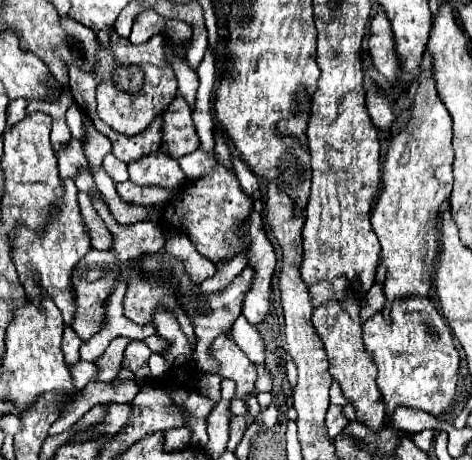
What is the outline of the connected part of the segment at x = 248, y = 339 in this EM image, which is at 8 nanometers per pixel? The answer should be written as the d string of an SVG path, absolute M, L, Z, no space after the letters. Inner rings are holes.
M238 317L232 325L232 339L234 343L248 355L250 361L254 363L264 363L264 345L262 345L262 337L260 333L244 319Z

